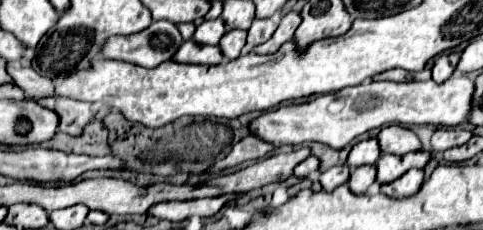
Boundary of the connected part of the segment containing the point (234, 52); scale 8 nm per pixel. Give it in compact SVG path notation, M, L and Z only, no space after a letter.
M229 30L229 32L225 32L221 42L219 42L219 48L221 48L223 56L227 60L237 58L241 54L241 48L245 46L245 38L247 38L245 30Z

